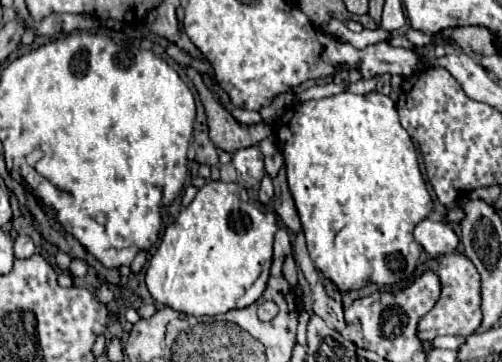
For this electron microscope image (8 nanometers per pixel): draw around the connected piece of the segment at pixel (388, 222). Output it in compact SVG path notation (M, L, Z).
M342 92L342 94L330 96L330 98L322 98L322 100L308 100L308 102L296 104L294 108L288 108L282 114L276 136L282 144L288 186L290 186L290 192L294 196L294 202L296 202L296 208L298 208L300 220L302 220L302 230L304 230L304 236L306 236L308 252L310 252L310 258L314 260L316 268L320 272L324 272L324 276L328 276L340 290L358 290L358 288L366 286L368 282L376 282L380 286L392 286L392 288L400 286L400 284L406 286L414 278L418 256L420 256L420 244L414 240L412 232L414 232L416 224L422 222L432 212L432 198L430 198L430 192L426 188L426 182L422 180L418 156L416 156L416 148L412 144L412 138L408 136L408 132L398 122L398 112L396 112L394 102L380 92L368 92L368 94Z

